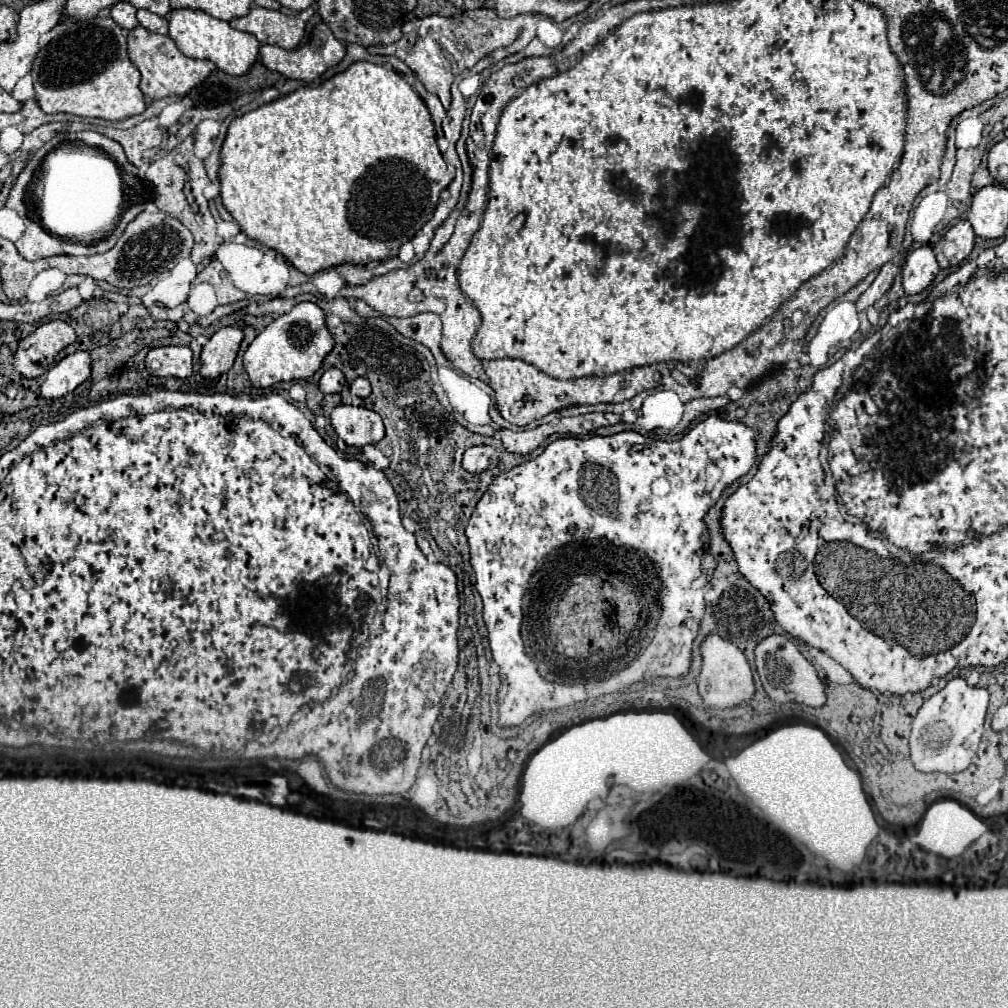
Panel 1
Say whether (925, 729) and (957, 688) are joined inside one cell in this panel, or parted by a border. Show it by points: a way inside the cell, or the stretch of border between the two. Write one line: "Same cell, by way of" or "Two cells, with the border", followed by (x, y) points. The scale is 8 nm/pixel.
Same cell, by way of (931, 720), (940, 717)

